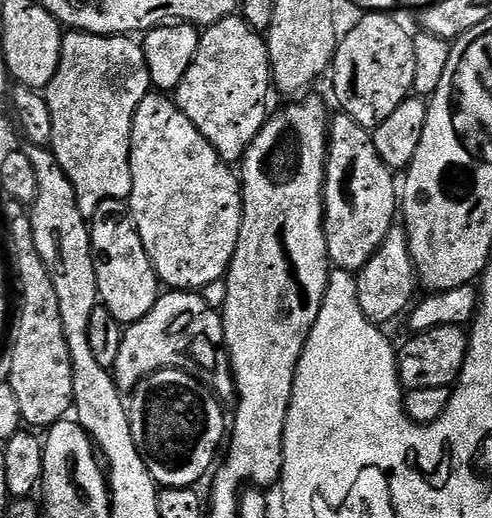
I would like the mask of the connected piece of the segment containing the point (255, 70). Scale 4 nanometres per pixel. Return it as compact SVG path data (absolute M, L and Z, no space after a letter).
M232 17L217 21L217 25L200 34L193 65L189 65L181 85L175 88L173 98L185 117L197 125L205 141L217 149L225 162L235 165L267 124L267 94L272 91L271 58L266 38L241 17Z

